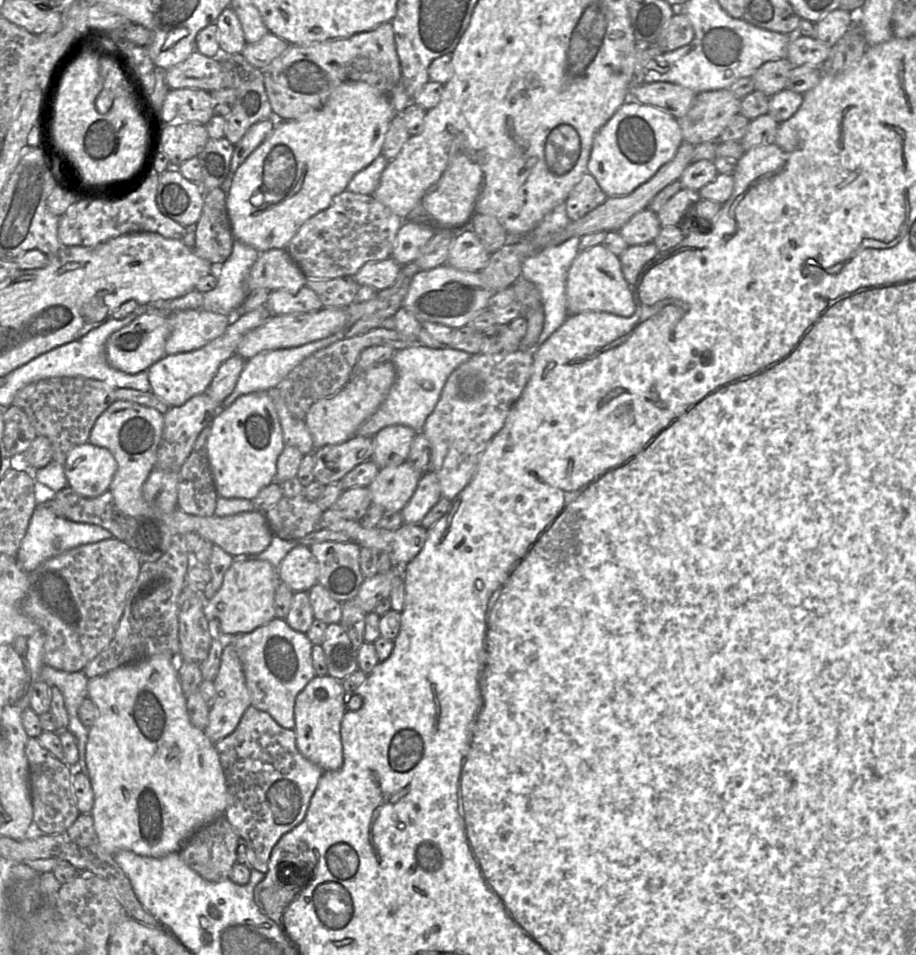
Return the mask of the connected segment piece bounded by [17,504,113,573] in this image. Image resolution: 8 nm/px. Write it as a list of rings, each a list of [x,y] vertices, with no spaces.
[[[37,504],[23,537],[17,563],[27,573],[32,572],[49,558],[62,554],[74,547],[112,538],[112,534],[101,526],[89,523],[77,523],[64,517],[58,517]]]

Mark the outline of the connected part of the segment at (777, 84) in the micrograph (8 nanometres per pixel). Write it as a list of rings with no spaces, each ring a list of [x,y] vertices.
[[[787,58],[763,63],[751,76],[755,90],[771,97],[785,89],[793,67]]]

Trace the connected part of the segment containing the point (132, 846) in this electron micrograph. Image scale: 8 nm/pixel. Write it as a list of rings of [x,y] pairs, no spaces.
[[[158,654],[140,661],[119,666],[101,676],[88,679],[87,696],[98,709],[94,724],[88,729],[85,761],[87,776],[94,795],[94,803],[90,815],[101,846],[111,855],[120,850],[129,850],[140,856],[163,857],[170,853],[178,853],[192,834],[215,819],[225,816],[228,805],[226,778],[220,763],[219,755],[204,730],[195,727],[189,719],[186,697],[182,691],[177,672],[177,659],[171,655]]]

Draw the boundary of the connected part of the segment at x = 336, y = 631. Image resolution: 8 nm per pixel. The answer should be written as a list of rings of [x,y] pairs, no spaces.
[[[340,623],[328,624],[321,644],[325,653],[328,675],[343,680],[358,669],[357,654]]]

